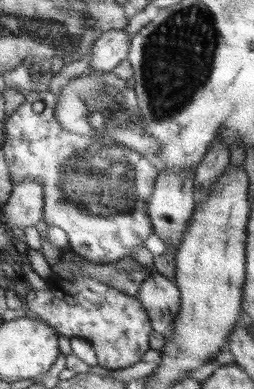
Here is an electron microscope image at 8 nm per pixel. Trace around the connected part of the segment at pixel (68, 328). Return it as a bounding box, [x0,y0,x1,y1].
[26,274,153,370]

